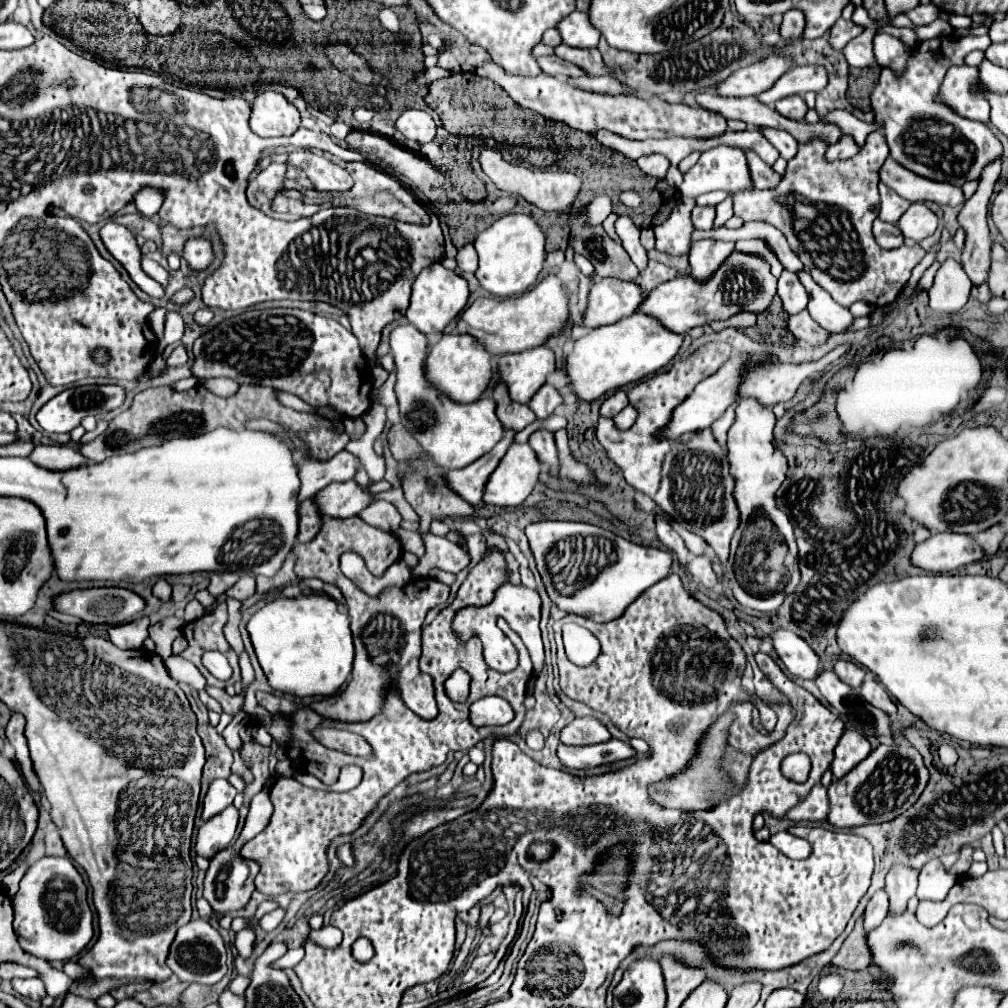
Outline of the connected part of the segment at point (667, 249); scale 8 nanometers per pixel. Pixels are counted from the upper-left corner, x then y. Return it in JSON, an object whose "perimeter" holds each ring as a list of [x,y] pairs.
{"perimeter":[[[695,199],[678,201],[670,217],[654,227],[656,249],[670,255],[684,255],[691,247],[691,235],[694,231],[690,214],[696,205]]]}

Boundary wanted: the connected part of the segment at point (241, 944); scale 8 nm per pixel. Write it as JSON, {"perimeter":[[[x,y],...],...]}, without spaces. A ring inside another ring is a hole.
{"perimeter":[[[246,928],[236,933],[234,937],[234,945],[240,953],[240,957],[248,957],[252,953],[252,943],[256,939],[256,933],[254,933],[253,928]]]}

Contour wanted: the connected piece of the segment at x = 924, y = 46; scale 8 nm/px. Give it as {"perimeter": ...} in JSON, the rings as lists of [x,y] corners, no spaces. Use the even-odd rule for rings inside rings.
{"perimeter":[[[968,35],[958,41],[952,41],[948,37],[944,37],[944,43],[938,41],[940,39],[920,43],[912,51],[908,69],[902,77],[896,77],[896,73],[890,69],[880,71],[880,81],[872,91],[872,109],[876,113],[876,123],[884,125],[890,155],[900,165],[922,177],[934,181],[948,181],[954,185],[954,165],[938,165],[938,161],[956,161],[956,185],[962,185],[964,181],[980,179],[982,169],[1002,157],[1002,145],[996,135],[980,121],[958,117],[952,109],[938,103],[936,91],[940,89],[940,81],[944,79],[948,67],[962,65],[964,57],[974,49],[988,49],[990,37]],[[944,45],[946,51],[942,51]]]}

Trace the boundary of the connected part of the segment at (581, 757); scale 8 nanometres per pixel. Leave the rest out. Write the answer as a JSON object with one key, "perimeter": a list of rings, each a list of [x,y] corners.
{"perimeter":[[[610,739],[606,743],[588,745],[588,747],[558,747],[558,757],[564,767],[576,767],[576,769],[592,769],[616,761],[634,759],[636,751],[626,743],[618,739]]]}

